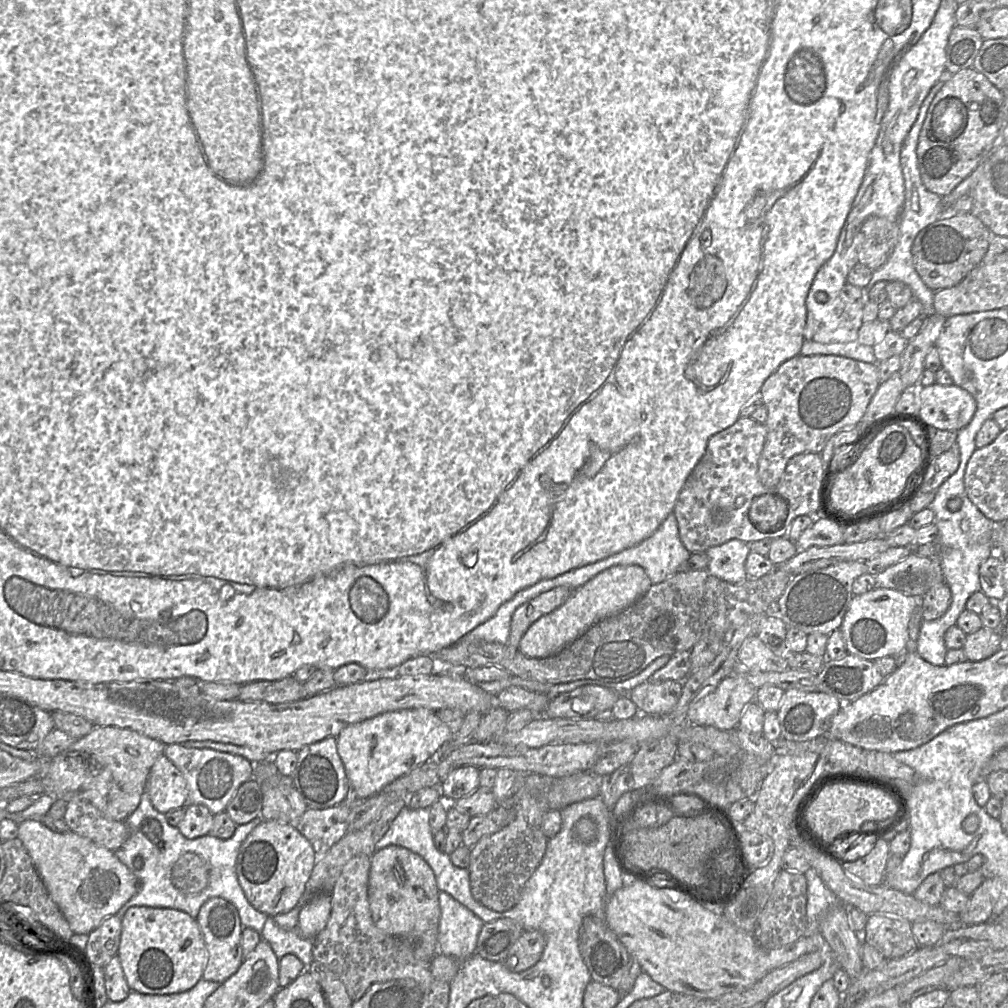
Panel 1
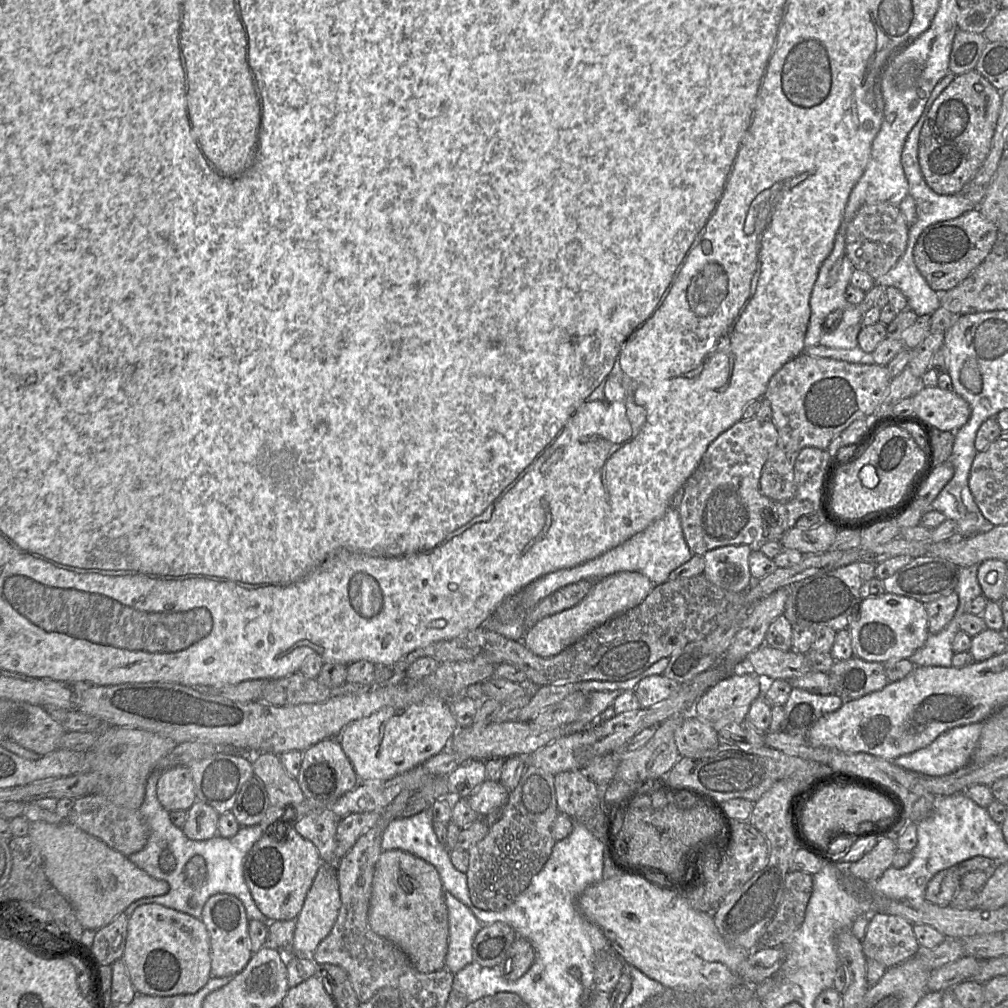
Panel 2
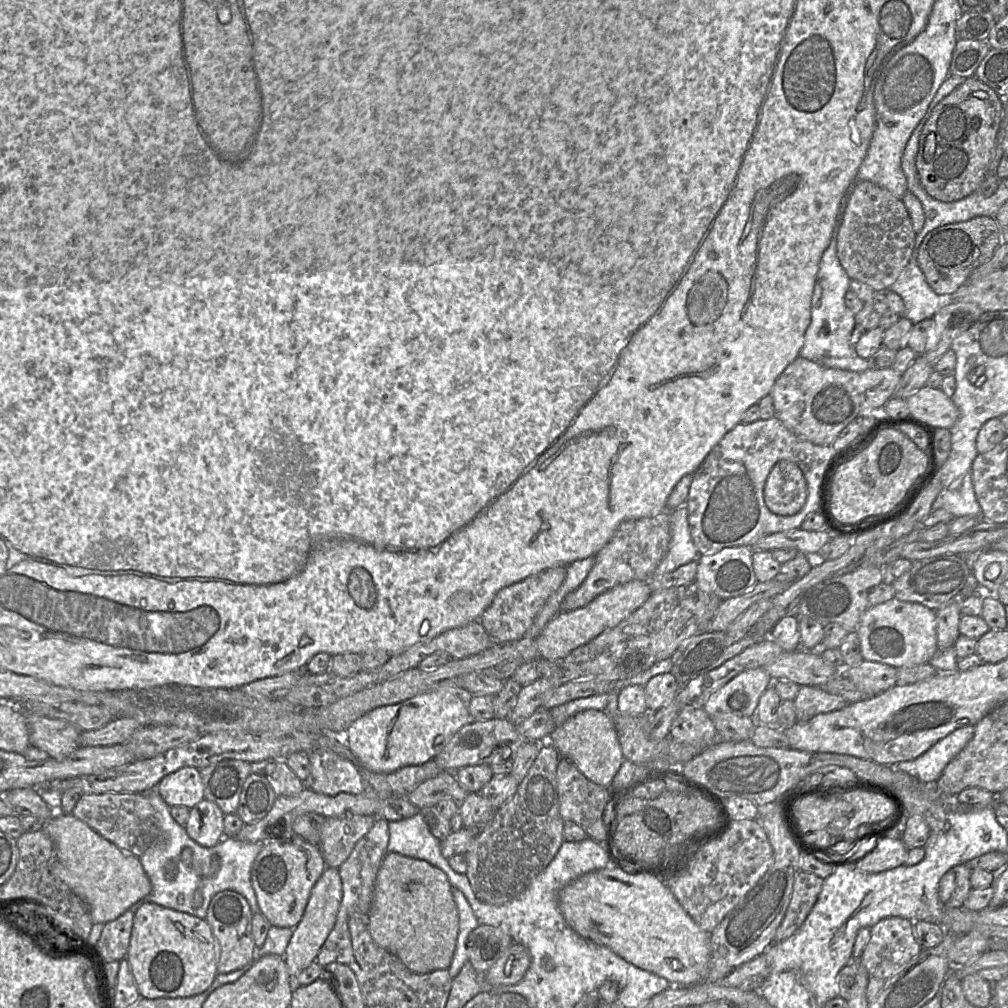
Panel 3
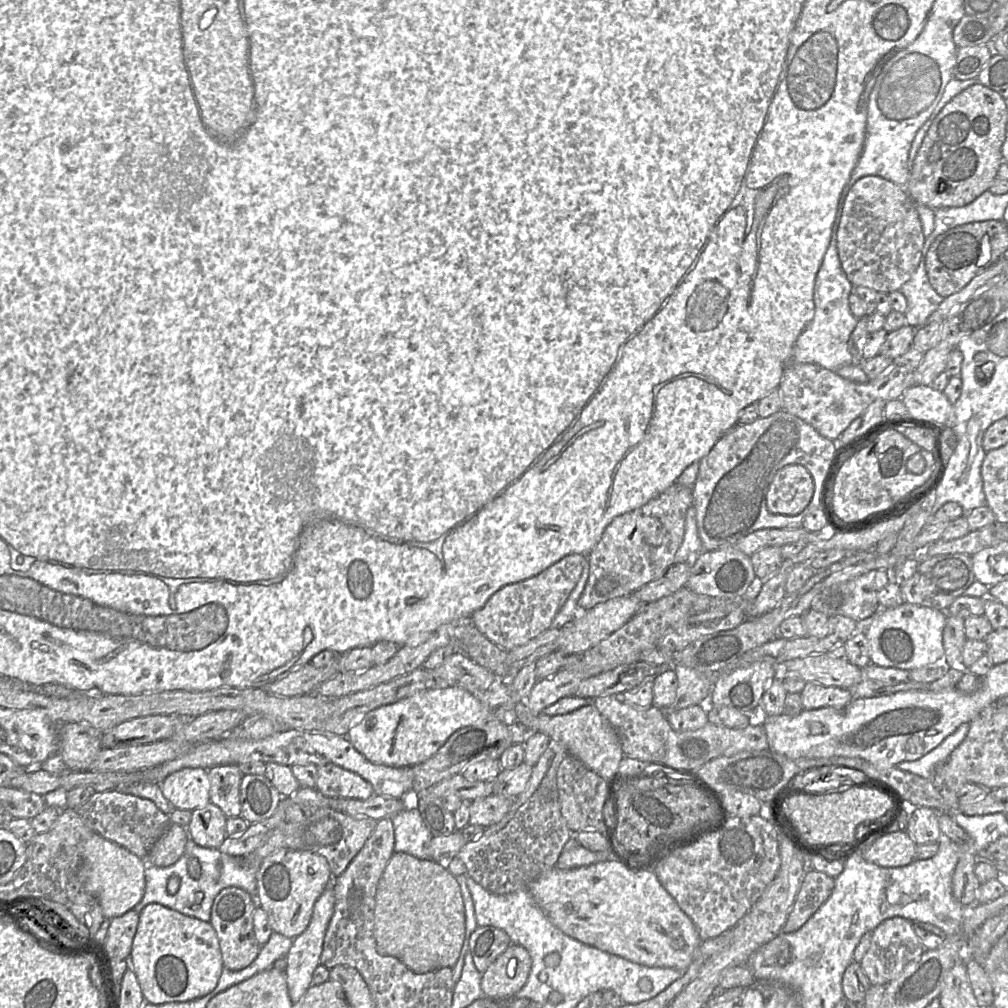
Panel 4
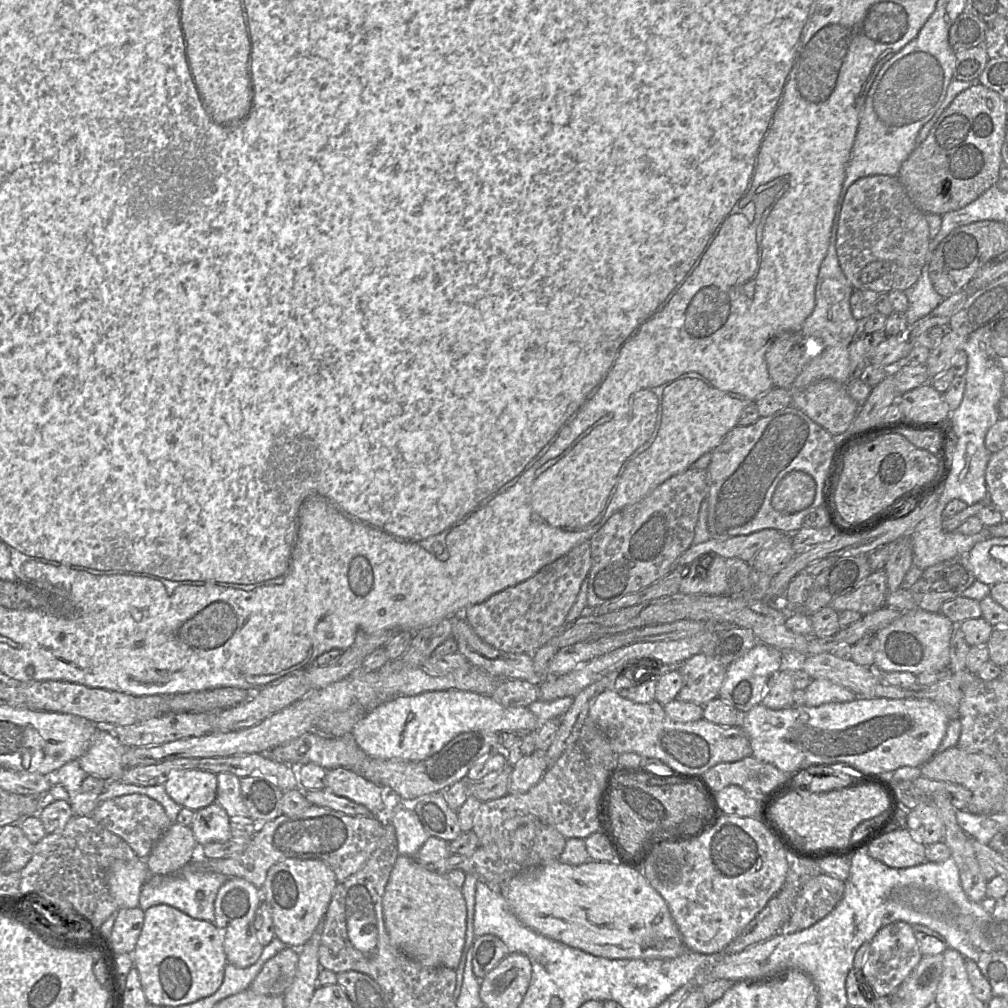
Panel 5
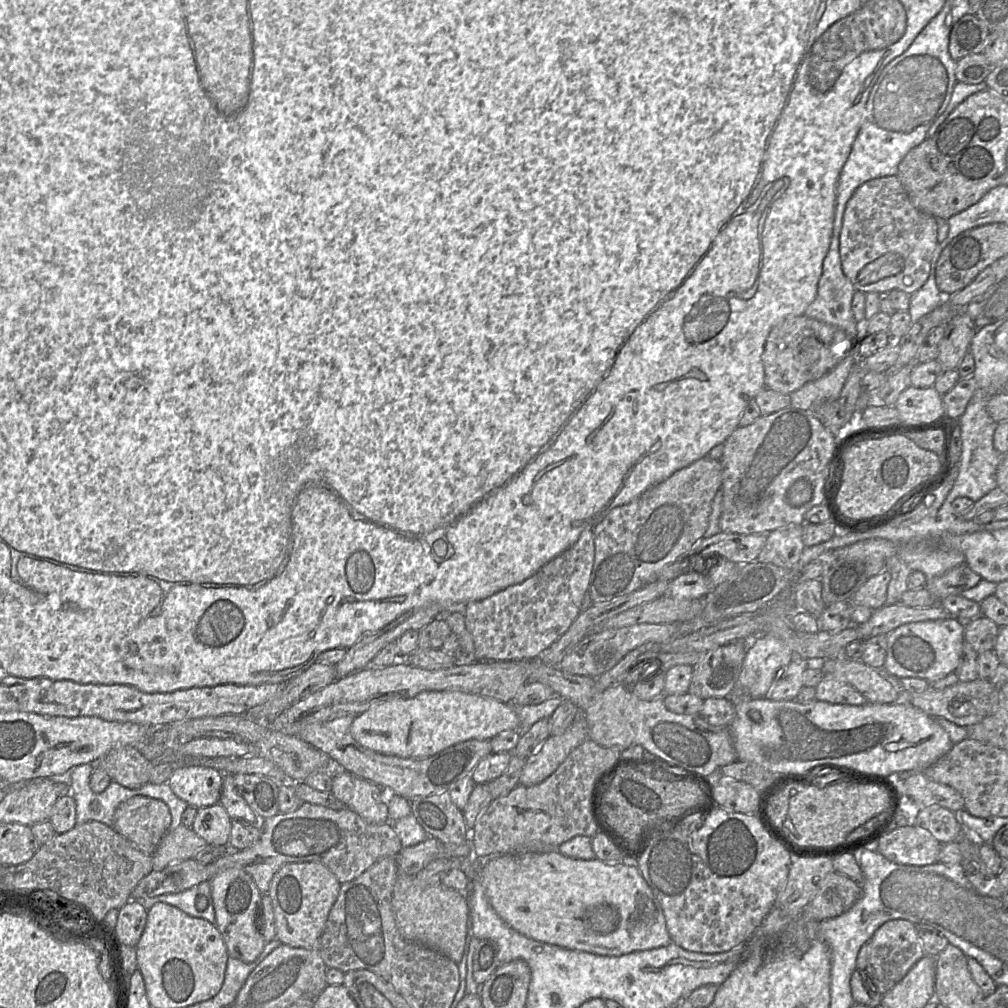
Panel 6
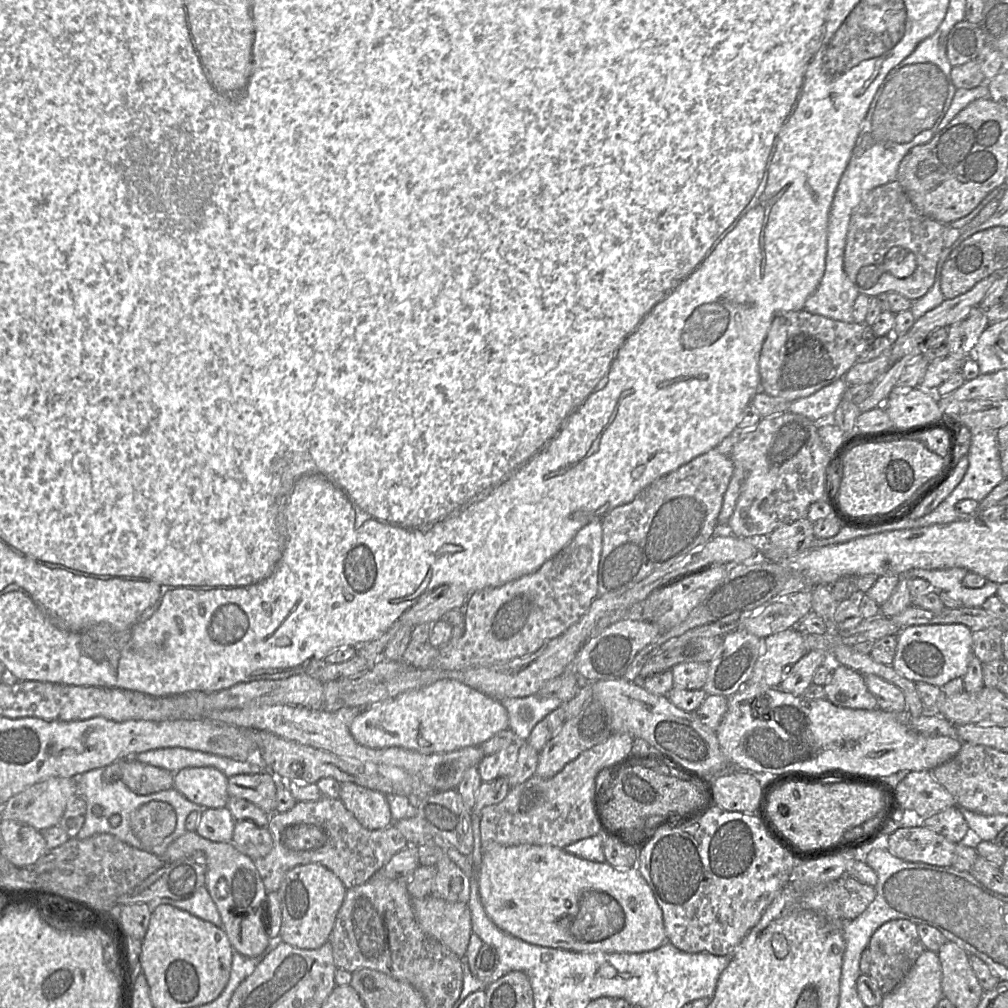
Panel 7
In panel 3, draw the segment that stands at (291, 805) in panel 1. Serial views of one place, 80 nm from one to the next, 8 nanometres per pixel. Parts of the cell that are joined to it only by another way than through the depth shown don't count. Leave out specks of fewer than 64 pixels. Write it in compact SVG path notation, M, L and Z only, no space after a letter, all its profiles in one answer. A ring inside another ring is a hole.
M268 760L250 765L252 773L265 776L278 797L297 795L305 788L305 783L283 761Z

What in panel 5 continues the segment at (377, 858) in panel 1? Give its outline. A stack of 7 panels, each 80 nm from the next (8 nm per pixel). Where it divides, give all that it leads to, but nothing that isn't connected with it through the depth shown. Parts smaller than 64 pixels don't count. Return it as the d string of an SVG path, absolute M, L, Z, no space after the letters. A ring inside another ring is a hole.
M399 855L382 899L391 944L425 967L456 970L466 941L467 906L462 890L413 857Z

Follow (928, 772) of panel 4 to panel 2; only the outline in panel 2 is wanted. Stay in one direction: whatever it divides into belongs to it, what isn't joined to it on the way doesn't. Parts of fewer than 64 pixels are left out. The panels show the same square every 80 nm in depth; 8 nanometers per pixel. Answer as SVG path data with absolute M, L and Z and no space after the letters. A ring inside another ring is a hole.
M983 722L954 727L925 748L900 756L894 764L928 776L944 776L965 767L983 728Z

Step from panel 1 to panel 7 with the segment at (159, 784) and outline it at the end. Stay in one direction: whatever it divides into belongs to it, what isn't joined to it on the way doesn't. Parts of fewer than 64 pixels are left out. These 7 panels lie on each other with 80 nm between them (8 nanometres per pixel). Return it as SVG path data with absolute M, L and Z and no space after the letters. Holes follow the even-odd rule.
M187 767L174 773L173 788L204 808L227 807L228 777L213 767Z

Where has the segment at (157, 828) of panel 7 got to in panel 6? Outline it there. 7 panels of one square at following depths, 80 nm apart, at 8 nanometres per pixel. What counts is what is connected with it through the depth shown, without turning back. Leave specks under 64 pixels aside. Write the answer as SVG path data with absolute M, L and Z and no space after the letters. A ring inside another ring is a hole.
M135 796L121 803L113 818L113 829L140 851L152 855L170 831L168 806L157 799Z

